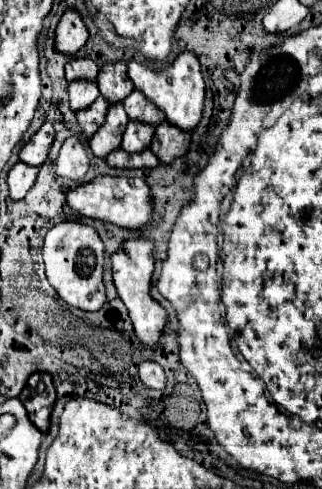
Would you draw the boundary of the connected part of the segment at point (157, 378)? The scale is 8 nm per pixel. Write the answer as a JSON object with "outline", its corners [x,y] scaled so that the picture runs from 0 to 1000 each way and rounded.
{"outline":[[[469,736],[438,740],[432,744],[432,773],[457,793],[475,793],[475,798],[512,793],[512,761],[488,740],[469,740]]]}

